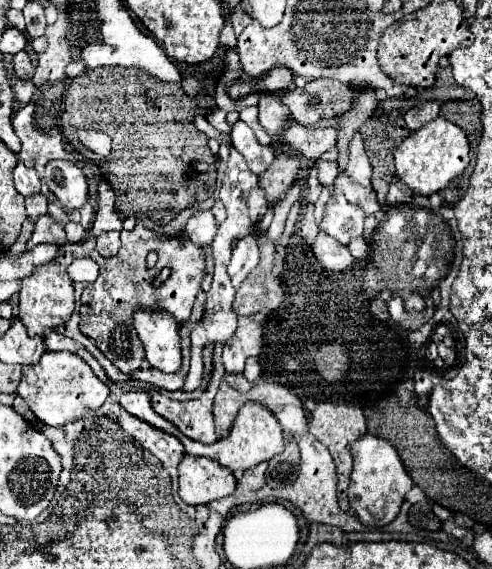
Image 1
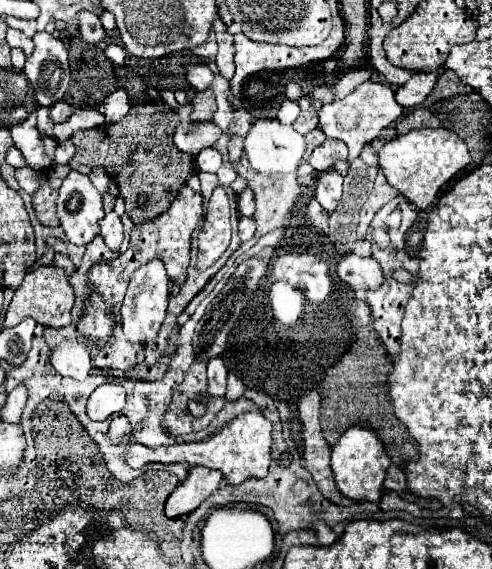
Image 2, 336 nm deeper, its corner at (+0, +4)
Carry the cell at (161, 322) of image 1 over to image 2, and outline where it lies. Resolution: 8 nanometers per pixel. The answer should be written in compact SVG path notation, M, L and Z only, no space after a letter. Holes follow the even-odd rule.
M152 259L132 273L122 307L120 307L120 319L128 341L144 345L158 337L158 329L164 321L166 307L168 307L168 285L170 285L170 279L166 275L162 259Z

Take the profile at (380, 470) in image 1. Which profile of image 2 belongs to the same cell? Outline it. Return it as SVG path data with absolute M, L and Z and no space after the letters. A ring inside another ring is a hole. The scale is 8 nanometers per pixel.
M368 423L348 427L346 433L342 433L342 437L332 447L332 471L336 487L340 489L340 493L344 493L344 497L352 501L378 503L388 467L390 467L390 457L386 455L380 437Z

